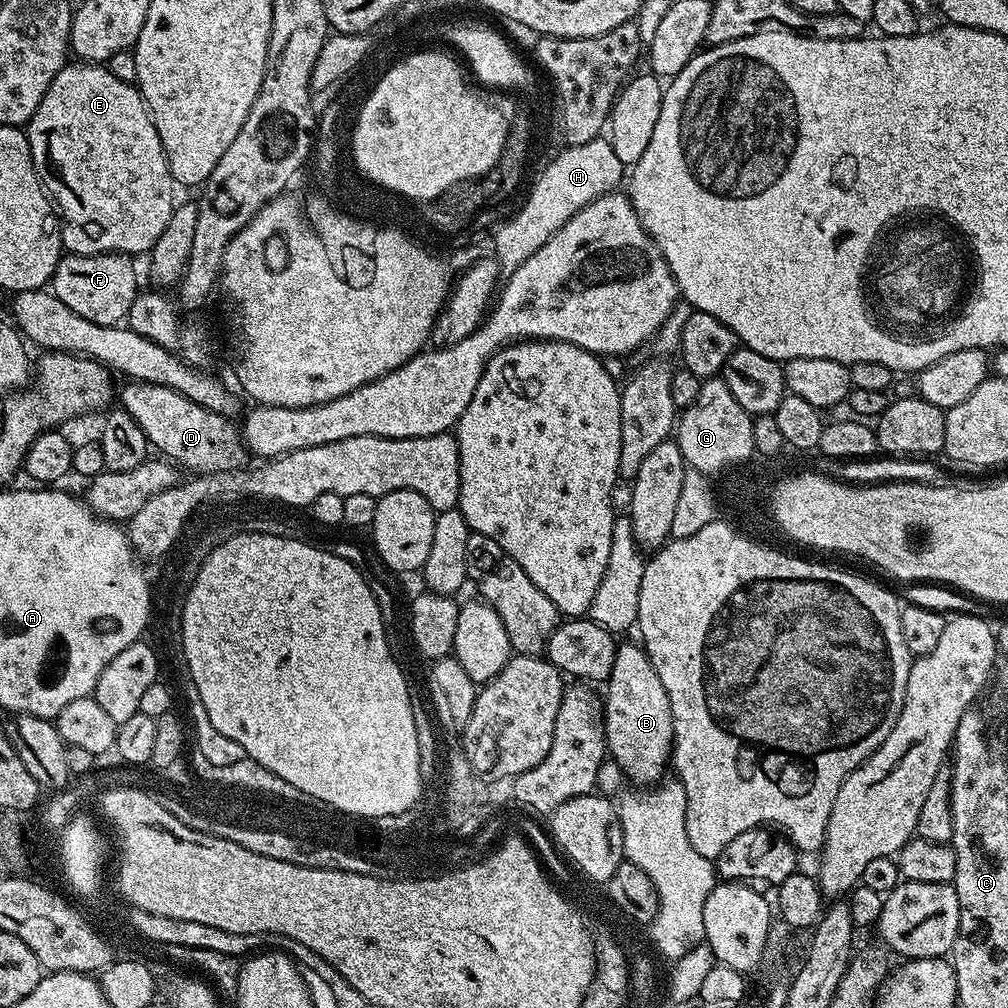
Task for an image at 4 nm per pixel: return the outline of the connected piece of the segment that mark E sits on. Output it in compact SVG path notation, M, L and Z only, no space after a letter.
M68 62L50 82L50 90L38 102L34 118L26 125L30 154L45 192L54 201L62 221L62 244L77 256L103 252L147 254L158 242L174 207L174 181L158 130L148 115L148 105L136 84L114 78L104 64Z

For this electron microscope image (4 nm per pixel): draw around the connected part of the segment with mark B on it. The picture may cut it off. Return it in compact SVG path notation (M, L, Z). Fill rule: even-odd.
M621 643L616 650L614 670L610 670L606 681L608 697L602 700L604 710L604 739L609 757L616 759L616 764L633 780L636 786L652 786L661 779L660 775L670 764L672 755L672 715L670 714L670 698L666 694L666 686L662 686L662 678L658 678L658 670L650 662L648 653L639 643Z

